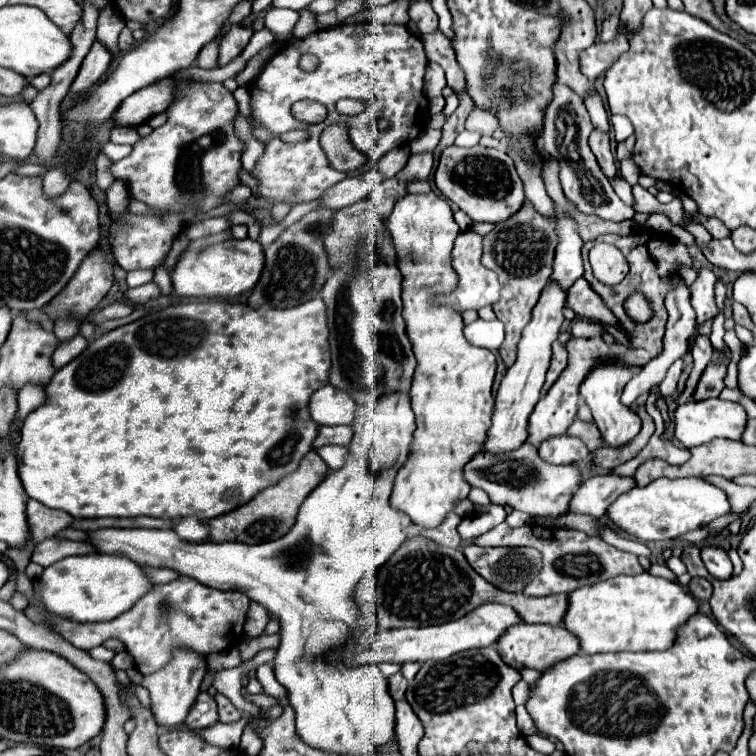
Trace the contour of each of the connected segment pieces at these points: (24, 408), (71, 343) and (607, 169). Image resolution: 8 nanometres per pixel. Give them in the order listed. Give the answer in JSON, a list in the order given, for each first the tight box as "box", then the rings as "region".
[{"box":[17,388,45,426],"region":[[[23,388],[17,400],[19,400],[19,426],[21,426],[23,416],[27,416],[27,412],[33,412],[35,408],[39,408],[39,404],[43,404],[45,388]]]},{"box":[51,334,87,370],"region":[[[81,334],[73,336],[71,340],[59,342],[59,346],[53,350],[53,356],[51,356],[53,368],[59,370],[59,368],[63,368],[65,364],[69,364],[75,356],[79,356],[79,352],[83,352],[85,346],[87,346],[87,340],[85,340]]]},{"box":[589,130,617,176],"region":[[[593,130],[589,136],[589,146],[591,152],[597,156],[597,162],[601,166],[601,170],[605,172],[605,176],[615,176],[617,174],[617,166],[615,166],[615,158],[611,154],[611,138],[609,132],[601,132],[601,130]]]}]

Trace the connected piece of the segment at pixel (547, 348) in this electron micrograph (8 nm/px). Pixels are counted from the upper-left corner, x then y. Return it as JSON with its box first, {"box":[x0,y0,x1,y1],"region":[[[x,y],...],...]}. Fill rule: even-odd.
{"box":[485,284,565,456],"region":[[[547,284],[543,290],[543,296],[539,298],[539,304],[533,310],[531,322],[523,328],[523,336],[519,342],[517,360],[511,368],[507,368],[507,374],[501,380],[495,404],[493,404],[493,416],[491,416],[491,428],[487,432],[485,440],[485,452],[491,452],[493,456],[513,452],[521,448],[527,440],[527,428],[529,428],[529,416],[539,400],[541,386],[545,382],[545,372],[549,368],[551,360],[551,344],[559,336],[559,328],[563,324],[563,304],[565,304],[565,292],[557,284]]]}

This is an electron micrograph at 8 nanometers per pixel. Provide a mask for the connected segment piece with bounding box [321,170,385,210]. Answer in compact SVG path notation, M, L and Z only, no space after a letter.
M369 170L367 174L341 180L339 184L335 184L335 188L331 188L331 192L325 192L325 196L321 196L321 206L333 208L333 210L351 206L363 200L365 196L369 196L369 192L375 186L379 186L383 180L385 176L379 170Z

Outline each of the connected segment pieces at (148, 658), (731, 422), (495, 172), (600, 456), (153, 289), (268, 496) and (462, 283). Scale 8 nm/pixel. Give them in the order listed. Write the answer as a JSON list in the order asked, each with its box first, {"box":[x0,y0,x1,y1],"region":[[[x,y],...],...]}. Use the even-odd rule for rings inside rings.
[{"box":[51,576,249,676],"region":[[[179,576],[169,584],[155,584],[151,590],[141,596],[131,610],[107,622],[87,622],[79,624],[67,618],[51,616],[55,630],[65,636],[67,642],[81,650],[91,650],[101,646],[109,638],[117,638],[125,644],[127,652],[135,660],[135,668],[147,676],[163,668],[171,660],[171,650],[175,646],[191,648],[203,656],[211,652],[221,652],[233,646],[243,634],[245,614],[249,608],[249,596],[235,590],[215,590],[199,584],[193,578]]]},{"box":[673,398,747,446],"region":[[[709,398],[709,400],[689,400],[687,404],[681,404],[673,412],[673,424],[675,424],[675,438],[685,446],[697,446],[705,444],[713,438],[729,438],[729,440],[741,440],[743,428],[745,428],[747,414],[739,404],[723,402],[719,398]]]},{"box":[435,144,525,222],"region":[[[453,144],[445,148],[435,172],[435,186],[447,200],[457,204],[459,210],[463,210],[473,222],[505,220],[507,216],[511,216],[511,212],[517,212],[525,202],[523,182],[515,172],[513,160],[507,156],[507,152],[485,146],[461,148]]]},{"box":[595,408,655,470],"region":[[[643,408],[643,428],[639,432],[639,436],[631,442],[631,444],[625,444],[623,448],[611,448],[607,444],[603,444],[597,452],[595,452],[595,462],[605,468],[605,470],[611,470],[627,460],[631,460],[651,438],[651,434],[655,432],[655,424],[653,424],[653,418],[645,412]]]},{"box":[127,282,161,306],"region":[[[149,282],[149,284],[143,284],[139,288],[131,288],[127,290],[127,300],[137,306],[137,304],[147,304],[151,298],[159,298],[161,296],[161,290],[155,282]]]},{"box":[209,450,327,544],"region":[[[311,450],[299,464],[299,468],[283,478],[279,484],[265,488],[263,492],[259,492],[259,496],[255,496],[251,502],[223,514],[217,518],[209,520],[209,538],[211,542],[229,542],[229,540],[237,540],[237,542],[245,542],[245,544],[261,544],[261,542],[269,542],[269,540],[277,540],[279,536],[285,536],[291,526],[295,524],[297,518],[297,510],[303,504],[303,500],[307,498],[307,494],[327,476],[327,466],[321,460],[321,456]]]},{"box":[437,232,501,310],"region":[[[461,232],[461,236],[455,240],[451,258],[453,258],[453,268],[459,274],[459,286],[451,296],[437,298],[439,304],[447,304],[447,306],[453,306],[459,310],[469,310],[469,308],[479,310],[479,308],[495,304],[495,300],[499,300],[499,288],[501,288],[499,280],[495,276],[495,272],[483,268],[483,264],[481,264],[481,236],[479,234]]]}]

